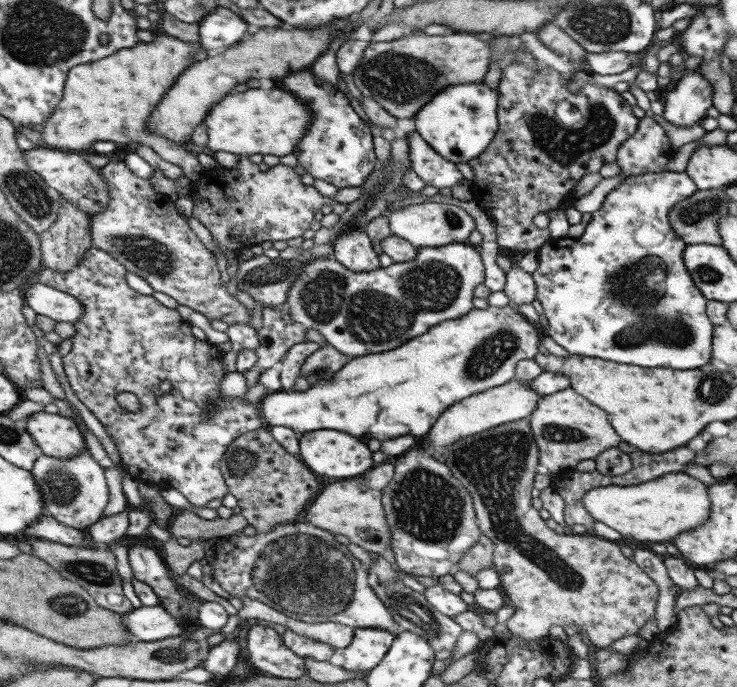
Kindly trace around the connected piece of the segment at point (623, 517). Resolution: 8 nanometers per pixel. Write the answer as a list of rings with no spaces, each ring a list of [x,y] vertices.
[[[684,472],[664,474],[655,480],[634,485],[592,488],[582,498],[591,518],[619,532],[622,538],[639,542],[667,542],[680,532],[699,526],[711,512],[706,486]]]

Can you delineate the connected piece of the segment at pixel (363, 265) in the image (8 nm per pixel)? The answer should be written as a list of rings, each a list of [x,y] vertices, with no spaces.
[[[351,227],[334,238],[331,256],[343,267],[358,273],[379,267],[378,255],[371,249],[370,238],[359,227]]]

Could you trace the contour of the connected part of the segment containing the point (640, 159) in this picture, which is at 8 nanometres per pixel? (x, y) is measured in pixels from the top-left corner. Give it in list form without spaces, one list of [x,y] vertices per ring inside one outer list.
[[[643,116],[638,119],[635,132],[618,148],[615,163],[621,174],[629,177],[663,172],[674,151],[664,129],[654,118]]]

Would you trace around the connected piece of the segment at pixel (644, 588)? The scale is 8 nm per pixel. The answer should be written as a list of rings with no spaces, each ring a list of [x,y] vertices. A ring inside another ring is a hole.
[[[519,419],[467,436],[440,451],[442,463],[470,493],[478,529],[493,543],[491,567],[498,574],[498,588],[514,607],[513,614],[505,621],[508,632],[535,642],[547,638],[549,626],[573,626],[577,634],[586,634],[593,646],[605,649],[622,636],[636,634],[654,615],[658,586],[632,559],[623,557],[619,543],[592,533],[560,533],[545,525],[531,505],[529,493],[538,464],[536,446],[527,419]]]

